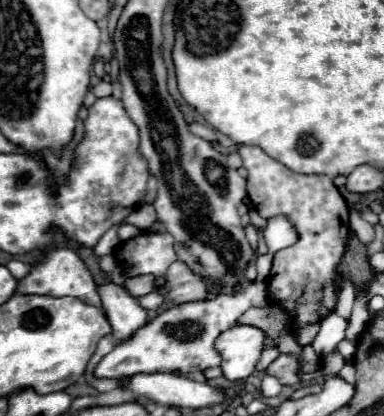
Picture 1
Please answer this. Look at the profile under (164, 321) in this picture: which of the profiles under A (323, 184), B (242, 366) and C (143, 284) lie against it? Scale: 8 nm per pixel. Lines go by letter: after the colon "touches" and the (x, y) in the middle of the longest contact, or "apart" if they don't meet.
A: touches (268, 292)
B: touches (217, 338)
C: apart

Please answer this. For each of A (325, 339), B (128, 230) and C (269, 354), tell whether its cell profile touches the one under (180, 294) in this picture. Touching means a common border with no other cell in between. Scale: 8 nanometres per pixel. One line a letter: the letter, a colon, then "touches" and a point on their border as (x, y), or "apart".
A: apart
B: apart
C: apart

